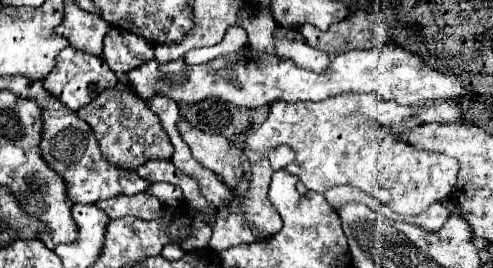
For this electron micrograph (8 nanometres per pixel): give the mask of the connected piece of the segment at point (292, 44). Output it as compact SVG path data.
M275 37L275 57L291 59L295 65L311 71L327 69L327 63L331 61L327 53L309 47L305 41L287 37Z

